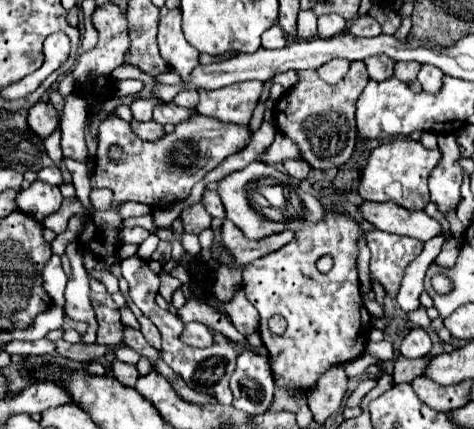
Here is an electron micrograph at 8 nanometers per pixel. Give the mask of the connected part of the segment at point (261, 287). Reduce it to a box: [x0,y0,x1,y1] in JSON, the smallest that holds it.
[244,210,372,392]

